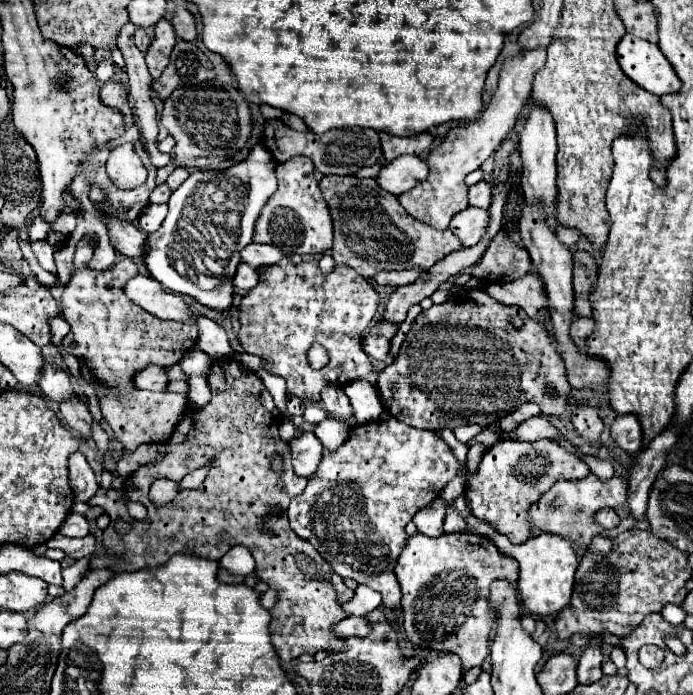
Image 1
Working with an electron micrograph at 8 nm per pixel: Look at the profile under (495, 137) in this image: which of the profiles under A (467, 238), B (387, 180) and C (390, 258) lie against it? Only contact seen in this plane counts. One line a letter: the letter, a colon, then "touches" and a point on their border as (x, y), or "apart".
A: touches (455, 214)
B: touches (418, 182)
C: touches (416, 218)

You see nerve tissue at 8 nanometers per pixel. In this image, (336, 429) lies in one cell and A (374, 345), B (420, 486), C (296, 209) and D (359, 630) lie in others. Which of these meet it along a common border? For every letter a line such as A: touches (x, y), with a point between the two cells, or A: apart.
A: apart
B: touches (340, 444)
C: apart
D: apart

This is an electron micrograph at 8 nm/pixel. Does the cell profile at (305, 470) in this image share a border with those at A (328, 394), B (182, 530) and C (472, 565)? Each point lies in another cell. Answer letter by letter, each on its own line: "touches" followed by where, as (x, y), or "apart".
A: apart
B: touches (291, 463)
C: apart

